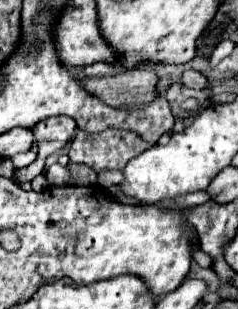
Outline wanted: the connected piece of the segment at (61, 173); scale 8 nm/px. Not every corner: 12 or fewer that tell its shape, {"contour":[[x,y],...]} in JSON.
{"contour":[[54,163],[46,171],[50,185],[68,185],[68,167]]}

